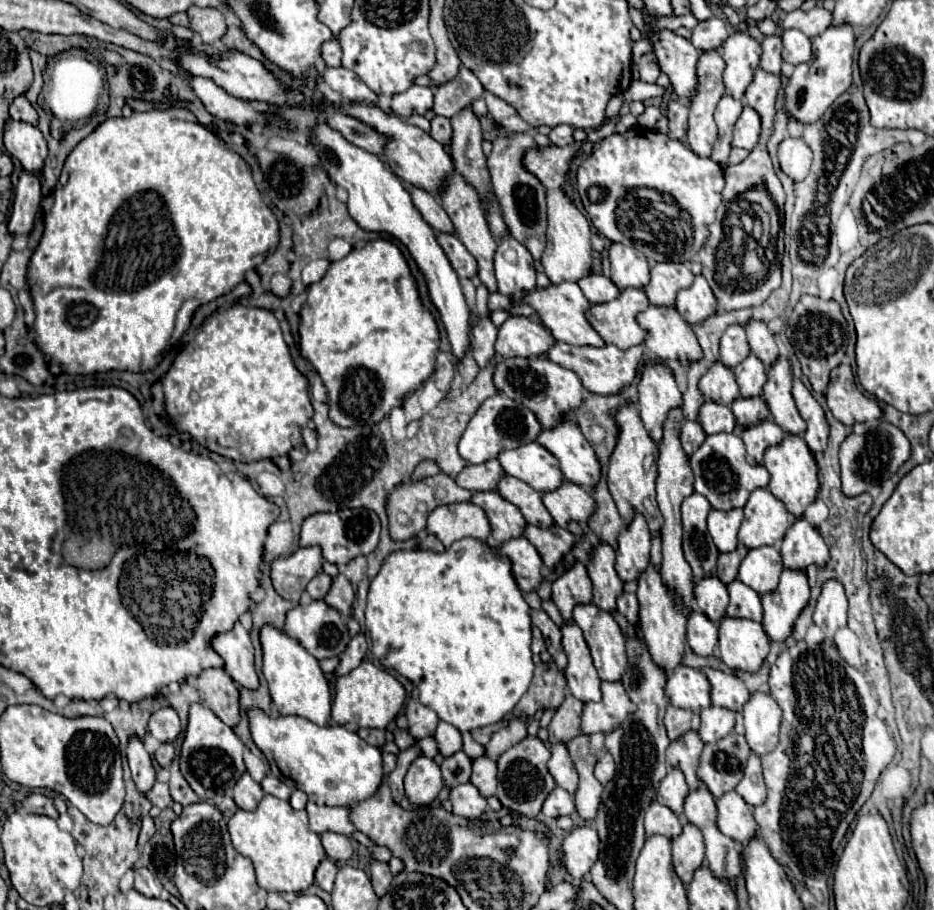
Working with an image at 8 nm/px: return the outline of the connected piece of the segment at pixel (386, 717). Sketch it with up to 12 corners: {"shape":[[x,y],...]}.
{"shape":[[363,661],[337,677],[331,719],[385,729],[403,685]]}

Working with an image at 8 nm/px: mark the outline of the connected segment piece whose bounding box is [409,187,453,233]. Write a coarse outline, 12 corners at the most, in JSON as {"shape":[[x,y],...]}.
{"shape":[[409,189],[411,201],[423,219],[443,233],[453,233],[453,223],[435,195]]}

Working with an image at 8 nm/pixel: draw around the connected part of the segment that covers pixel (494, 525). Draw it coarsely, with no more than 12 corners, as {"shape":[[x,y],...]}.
{"shape":[[497,491],[473,493],[497,543],[519,537],[525,519]]}

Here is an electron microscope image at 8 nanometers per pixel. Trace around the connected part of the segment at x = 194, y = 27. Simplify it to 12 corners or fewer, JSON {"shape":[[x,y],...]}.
{"shape":[[191,7],[191,31],[215,45],[227,31],[219,9]]}

